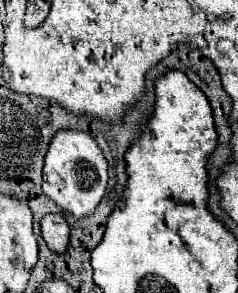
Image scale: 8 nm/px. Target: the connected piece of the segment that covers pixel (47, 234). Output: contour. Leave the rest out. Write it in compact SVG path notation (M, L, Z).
M47 214L41 220L41 236L53 252L65 252L69 242L69 226L61 214Z

